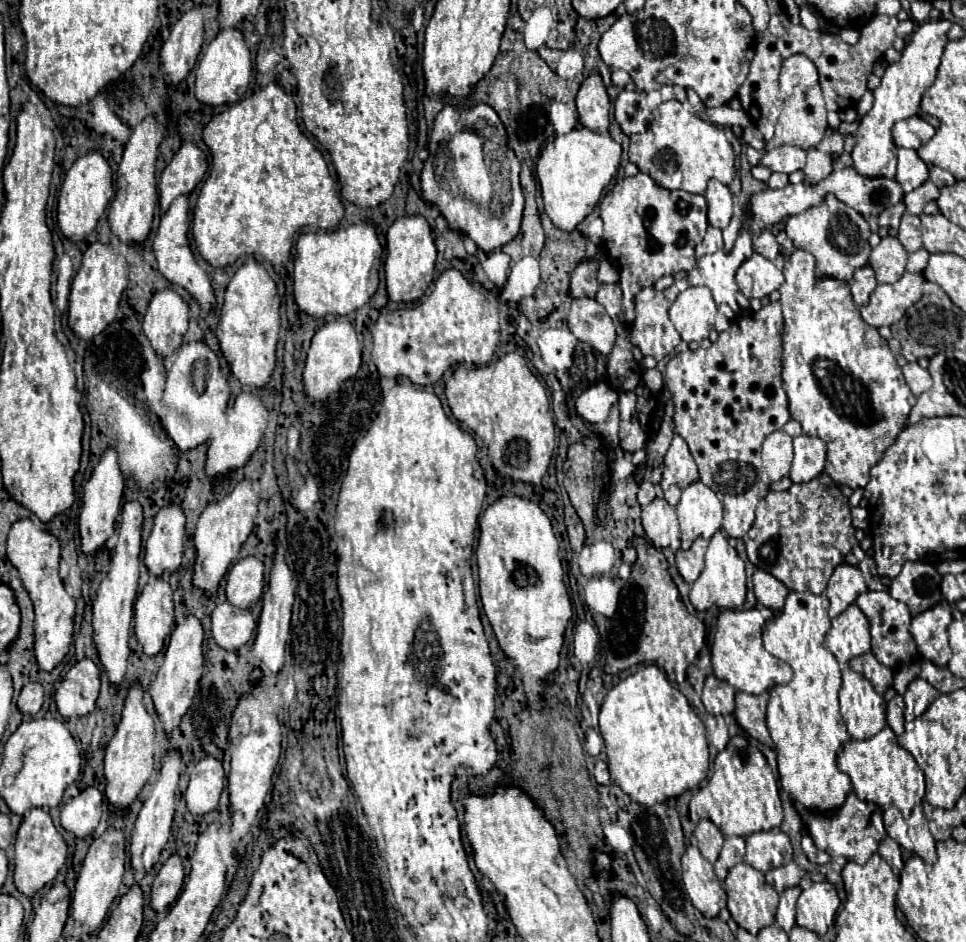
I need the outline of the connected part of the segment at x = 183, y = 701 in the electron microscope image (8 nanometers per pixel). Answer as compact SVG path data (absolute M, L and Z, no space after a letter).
M190 614L180 618L176 622L176 628L170 634L168 648L166 648L166 654L164 654L164 662L158 668L156 680L152 682L152 690L150 690L156 712L160 714L166 732L172 732L174 728L178 728L182 716L190 708L192 698L198 690L198 682L202 678L202 668L204 668L202 640L204 640L204 632L202 632L200 620L196 616L190 616Z

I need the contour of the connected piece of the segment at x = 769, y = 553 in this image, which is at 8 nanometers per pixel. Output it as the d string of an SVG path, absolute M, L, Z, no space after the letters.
M814 478L804 484L792 484L786 492L770 490L756 508L756 520L748 532L748 540L744 538L744 544L748 560L756 568L776 576L790 592L822 594L832 570L846 560L846 554L858 544L858 540L850 522L850 508L840 496L840 488L826 486L820 478Z

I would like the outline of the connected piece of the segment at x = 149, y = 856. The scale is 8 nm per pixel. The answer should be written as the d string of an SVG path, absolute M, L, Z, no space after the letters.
M168 752L166 760L162 762L162 770L158 781L154 784L152 796L144 800L136 824L134 824L134 832L132 832L132 844L130 844L130 854L140 854L142 858L142 868L144 872L150 872L152 866L156 864L160 852L164 850L166 842L171 836L171 828L176 808L176 793L180 781L180 754L178 752Z

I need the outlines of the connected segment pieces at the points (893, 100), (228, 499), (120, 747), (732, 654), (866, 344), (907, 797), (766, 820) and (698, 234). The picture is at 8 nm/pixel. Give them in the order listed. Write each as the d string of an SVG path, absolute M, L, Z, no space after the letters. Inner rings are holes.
M926 20L918 26L906 44L902 58L890 64L882 76L880 86L874 90L874 106L860 118L856 130L856 144L852 150L852 168L862 176L886 176L894 178L896 174L896 146L892 142L890 130L894 122L916 116L920 112L922 92L918 88L928 88L936 80L936 70L946 44L946 34L950 30L950 20Z
M242 480L240 484L236 484L222 500L218 502L210 502L202 514L200 520L196 524L196 532L194 532L194 544L196 544L196 564L194 564L194 586L202 592L216 592L222 578L226 576L228 568L232 566L232 562L238 558L238 552L242 548L242 544L246 542L252 526L254 526L254 518L256 518L256 504L258 504L258 494L252 490L248 480Z
M138 684L130 686L128 698L122 708L120 724L108 742L106 756L104 756L104 776L106 776L106 800L118 808L118 814L124 814L142 790L142 786L148 782L148 776L154 770L154 744L156 744L156 728L154 728L154 718L144 710L142 702L142 690Z
M750 608L750 610L724 610L716 622L714 644L710 650L712 672L718 680L730 684L738 692L762 694L778 684L792 680L792 668L768 654L762 646L762 626L770 620L768 608Z
M794 250L784 258L786 282L780 286L780 304L784 312L782 380L792 418L802 424L804 434L818 436L828 448L826 474L836 484L856 490L866 486L870 468L884 456L884 450L894 444L898 432L908 424L908 414L916 404L916 396L908 390L888 342L878 334L876 328L862 320L860 310L852 302L848 282L818 276L814 268L814 256L808 252ZM828 364L834 366L834 374L828 370Z
M888 726L870 740L850 740L844 744L842 752L838 754L838 770L848 774L854 794L860 800L874 802L882 808L894 806L902 812L902 816L910 816L912 808L922 804L926 796L924 772L918 768L910 752L898 746L896 736Z
M732 738L726 750L716 756L708 784L690 798L690 812L698 818L704 816L712 820L724 836L748 836L780 826L782 802L778 782L772 776L762 752L750 744L738 744L738 738Z
M638 172L622 182L618 182L600 202L600 218L604 220L604 248L610 258L616 258L620 264L620 288L624 294L622 308L624 320L630 324L634 320L634 296L641 288L652 287L664 276L673 276L676 272L688 272L696 264L694 248L702 242L708 218L706 218L706 200L700 194L688 194L682 190L666 190L658 186L648 174Z

